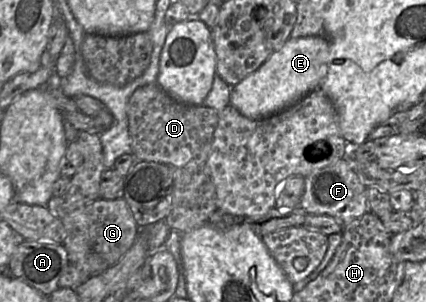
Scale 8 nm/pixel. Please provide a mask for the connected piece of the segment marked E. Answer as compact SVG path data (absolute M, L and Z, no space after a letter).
M324 35L290 37L256 71L231 86L230 104L251 119L265 118L284 110L320 88L328 72L329 55L329 43Z

